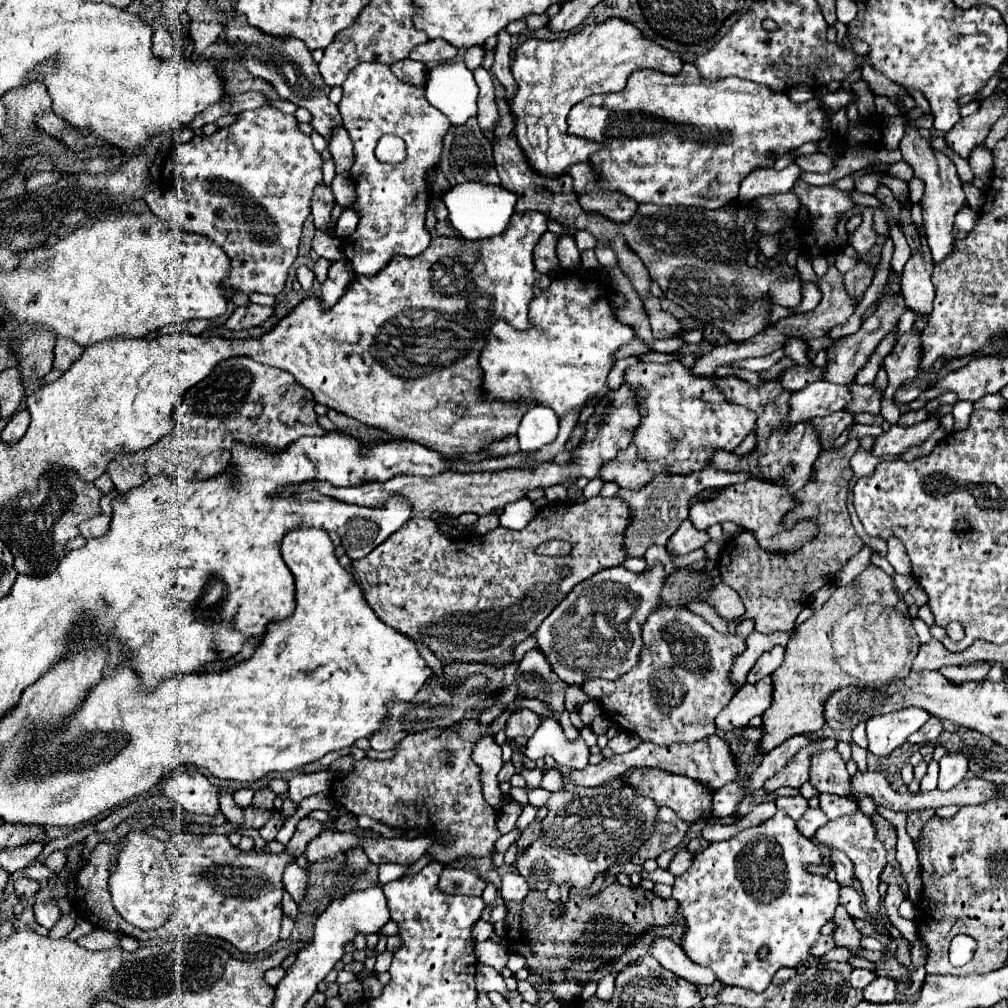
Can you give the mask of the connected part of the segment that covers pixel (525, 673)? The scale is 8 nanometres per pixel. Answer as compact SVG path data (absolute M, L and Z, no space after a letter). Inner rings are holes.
M531 649L519 663L517 677L519 693L525 697L537 697L549 701L553 705L551 715L561 715L563 711L563 697L565 697L565 683L553 673L547 657L541 649Z

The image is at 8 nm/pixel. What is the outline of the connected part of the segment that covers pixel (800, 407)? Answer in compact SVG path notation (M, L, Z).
M823 379L807 385L791 397L789 421L799 423L813 417L825 417L845 409L847 403L851 403L849 385L835 385Z

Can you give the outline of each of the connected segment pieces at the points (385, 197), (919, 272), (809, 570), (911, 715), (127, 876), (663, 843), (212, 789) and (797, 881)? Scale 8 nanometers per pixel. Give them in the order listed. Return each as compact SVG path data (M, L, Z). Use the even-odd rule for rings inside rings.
M361 63L351 71L347 81L341 85L343 87L343 99L339 103L339 113L343 117L343 125L355 145L355 163L349 171L349 179L355 185L357 199L349 205L357 211L359 215L359 225L357 229L343 239L343 253L347 261L353 265L353 271L357 275L375 275L381 271L393 255L419 255L429 247L431 235L425 229L425 213L429 207L429 183L427 175L431 169L435 169L441 161L441 151L443 151L443 139L451 127L449 119L435 109L427 99L425 99L425 87L421 85L411 85L405 81L399 81L389 65L381 63ZM383 135L397 135L405 141L407 145L407 159L397 165L381 163L375 157L375 147Z
M913 205L911 207L911 217L913 223L921 229L921 253L913 253L911 259L907 261L903 275L901 275L901 293L907 301L907 307L913 309L917 315L931 313L933 311L933 297L935 297L935 287L931 283L931 273L933 273L933 261L929 255L927 241L923 237L923 217L921 217L921 207Z
M847 441L843 447L835 449L835 451L823 451L819 455L819 459L815 461L815 471L817 477L807 483L799 493L795 493L795 501L797 507L793 507L785 517L783 517L783 527L791 529L793 525L797 525L799 521L811 519L815 517L817 521L817 535L803 543L803 547L799 547L795 553L769 553L763 551L763 547L759 547L759 543L755 543L755 535L751 535L751 531L743 531L737 537L733 537L731 541L725 543L721 555L719 555L719 573L721 573L721 581L725 585L729 585L731 589L735 589L745 605L745 615L755 621L755 631L759 633L775 633L775 631L783 631L783 633L791 633L795 629L795 619L797 615L803 611L803 607L807 607L809 597L825 587L827 583L831 583L829 575L835 575L855 553L859 553L863 549L863 541L855 535L855 529L851 525L851 517L847 511L847 487L849 481L853 477L853 471L849 467L849 459L853 457L853 453L859 449L859 441Z
M907 707L903 711L887 713L883 717L867 719L867 739L869 751L883 757L895 747L903 745L907 737L917 731L931 715L919 707Z
M129 833L125 837L125 847L119 853L115 871L109 877L109 889L113 897L113 907L119 911L119 915L143 929L159 929L167 919L171 919L171 911L175 911L175 889L177 881L169 867L169 861L163 855L165 847L159 839L151 837L149 833ZM149 857L149 859L147 859Z
M661 807L653 823L653 835L639 847L639 851L633 857L633 863L643 865L645 859L657 859L659 853L677 847L683 841L689 827L691 825L681 821L669 807Z
M197 769L176 771L165 781L163 793L191 813L215 815L219 811L219 787Z
M777 809L775 817L737 833L729 841L709 843L709 847L693 857L693 865L673 885L673 899L679 903L687 925L681 937L683 953L691 961L711 967L719 983L739 985L755 993L763 993L781 967L799 967L809 961L813 957L811 947L821 937L821 927L833 919L839 905L839 883L807 871L809 865L823 865L819 847L803 837L795 821L781 809ZM763 945L769 947L769 957L761 961L755 955Z

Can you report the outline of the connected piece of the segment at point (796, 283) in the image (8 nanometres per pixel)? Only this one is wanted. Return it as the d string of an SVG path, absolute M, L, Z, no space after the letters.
M795 277L791 283L775 283L771 287L771 301L783 307L795 307L801 301L801 281Z

